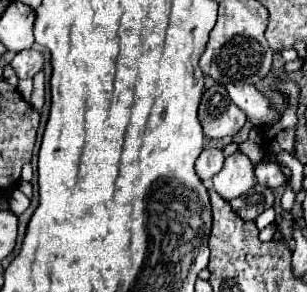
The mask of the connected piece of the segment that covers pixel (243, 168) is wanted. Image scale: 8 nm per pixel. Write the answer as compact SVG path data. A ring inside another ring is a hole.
M236 151L234 155L226 157L222 171L214 177L214 191L226 201L230 201L246 193L252 187L252 183L254 183L254 165L244 153Z

